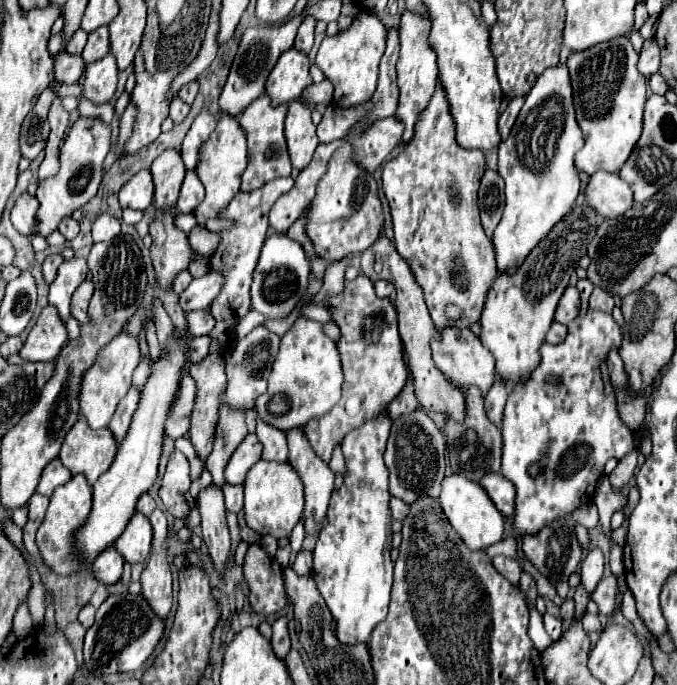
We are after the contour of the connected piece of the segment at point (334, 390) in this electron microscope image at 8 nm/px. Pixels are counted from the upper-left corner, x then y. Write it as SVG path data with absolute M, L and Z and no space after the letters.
M297 318L291 330L281 338L281 348L269 376L269 386L263 396L257 398L257 412L263 422L279 428L291 430L301 428L315 416L329 412L341 398L341 360L337 344L323 332L323 324L309 318Z

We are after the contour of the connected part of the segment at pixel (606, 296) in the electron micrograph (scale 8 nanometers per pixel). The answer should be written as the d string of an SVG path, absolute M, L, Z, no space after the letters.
M593 288L591 296L589 296L589 306L595 308L595 310L603 310L603 312L609 312L613 310L613 298L609 292L603 292L601 288Z

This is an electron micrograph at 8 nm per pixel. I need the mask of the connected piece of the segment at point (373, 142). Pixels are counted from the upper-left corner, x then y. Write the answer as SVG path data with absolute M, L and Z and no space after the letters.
M395 116L377 120L355 146L355 160L369 172L375 172L383 166L393 148L403 144L403 122Z

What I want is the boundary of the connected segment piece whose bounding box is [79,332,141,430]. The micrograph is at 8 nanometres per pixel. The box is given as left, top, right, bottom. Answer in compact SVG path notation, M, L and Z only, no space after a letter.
M123 332L123 334L115 336L99 352L95 364L85 372L83 382L81 382L79 402L81 402L81 414L87 418L91 430L99 430L99 428L105 428L109 424L119 400L127 394L127 390L131 386L131 376L133 376L135 366L139 364L139 358L141 358L141 352L139 352L137 338Z

